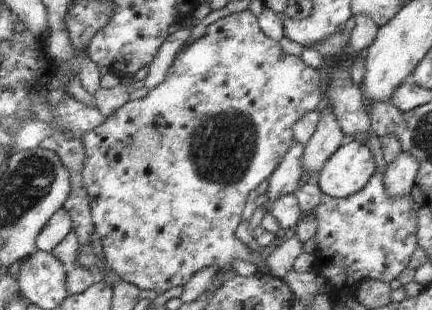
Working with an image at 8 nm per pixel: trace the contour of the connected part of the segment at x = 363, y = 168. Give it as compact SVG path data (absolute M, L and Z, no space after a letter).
M349 140L321 170L318 185L327 195L343 199L364 189L375 172L370 148L362 141Z

